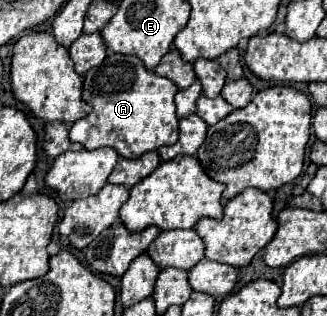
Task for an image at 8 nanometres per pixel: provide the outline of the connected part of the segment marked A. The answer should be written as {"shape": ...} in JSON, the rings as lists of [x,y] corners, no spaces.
{"shape":[[[111,53],[83,79],[83,101],[93,109],[87,117],[73,123],[69,141],[83,145],[87,151],[111,147],[125,159],[139,159],[147,151],[173,145],[179,137],[179,119],[173,101],[177,91],[169,79],[147,71],[139,57]]]}

